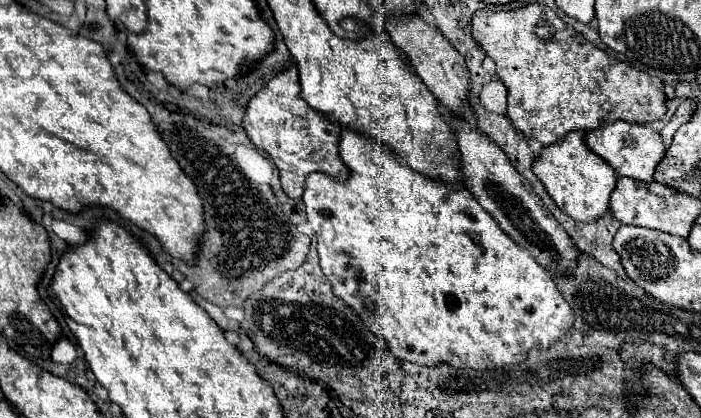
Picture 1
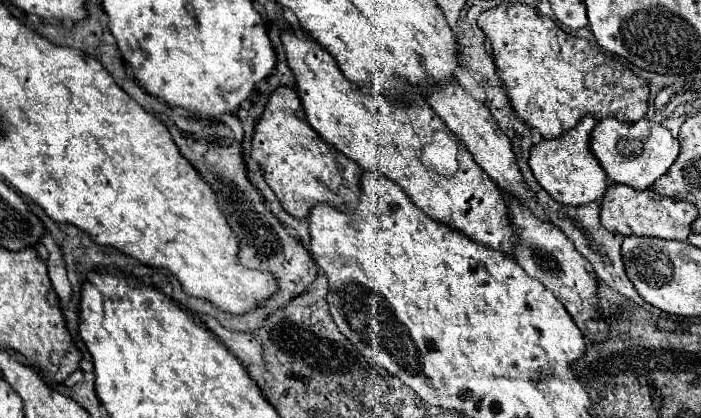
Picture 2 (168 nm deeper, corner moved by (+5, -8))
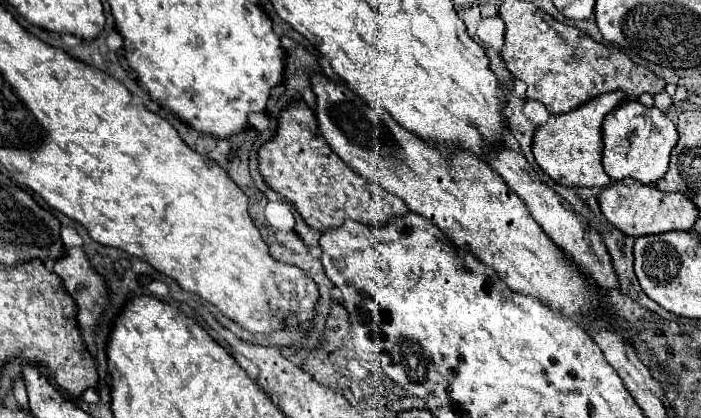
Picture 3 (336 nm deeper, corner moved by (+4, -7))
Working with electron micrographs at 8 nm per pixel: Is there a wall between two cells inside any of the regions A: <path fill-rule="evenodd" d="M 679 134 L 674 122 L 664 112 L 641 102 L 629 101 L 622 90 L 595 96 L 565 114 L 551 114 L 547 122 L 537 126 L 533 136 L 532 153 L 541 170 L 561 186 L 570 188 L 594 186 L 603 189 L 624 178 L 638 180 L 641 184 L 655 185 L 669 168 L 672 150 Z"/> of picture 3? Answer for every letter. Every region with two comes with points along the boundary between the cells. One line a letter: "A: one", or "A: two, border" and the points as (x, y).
A: two, border (627, 100), (616, 105), (603, 118), (601, 124), (602, 165), (613, 181)

